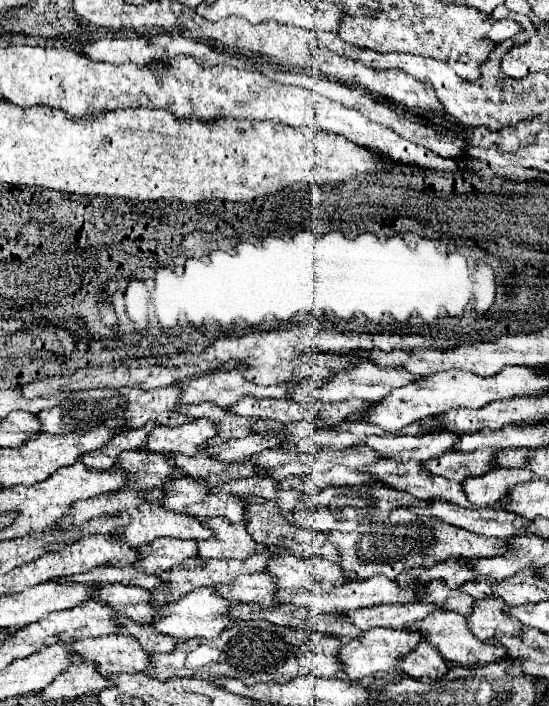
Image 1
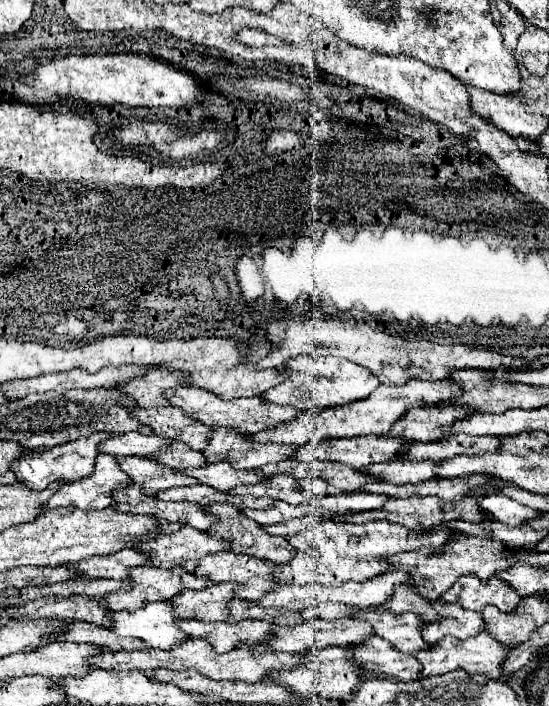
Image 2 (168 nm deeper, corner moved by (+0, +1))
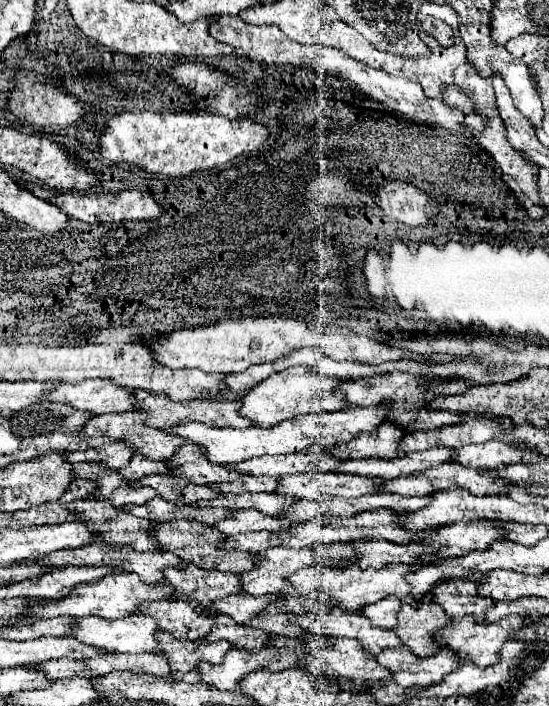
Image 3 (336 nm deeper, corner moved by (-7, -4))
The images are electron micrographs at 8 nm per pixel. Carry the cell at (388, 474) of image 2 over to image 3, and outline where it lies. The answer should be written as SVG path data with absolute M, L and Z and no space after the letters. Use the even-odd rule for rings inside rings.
M300 473L280 477L276 493L294 495L298 499L330 499L330 497L358 497L378 493L386 481L382 477L358 477L352 473Z

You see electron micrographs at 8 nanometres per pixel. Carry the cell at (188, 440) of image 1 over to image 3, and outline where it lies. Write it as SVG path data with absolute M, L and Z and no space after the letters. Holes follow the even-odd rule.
M112 443L104 445L98 449L88 449L88 451L70 451L66 453L66 461L78 463L78 461L104 461L106 467L112 469L122 469L126 463L130 463L130 457L134 455L134 449L126 449L126 445Z

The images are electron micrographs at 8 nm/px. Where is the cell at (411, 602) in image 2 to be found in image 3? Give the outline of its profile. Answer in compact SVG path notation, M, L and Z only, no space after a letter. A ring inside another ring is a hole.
M388 597L388 599L382 599L374 605L368 605L362 613L366 613L374 625L394 629L396 621L398 621L398 609L400 609L400 599Z

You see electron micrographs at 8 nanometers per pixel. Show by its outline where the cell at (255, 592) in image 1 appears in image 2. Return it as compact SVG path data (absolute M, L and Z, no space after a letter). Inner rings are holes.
M209 584L203 590L183 590L171 598L173 614L179 620L219 622L227 620L227 604L233 600L235 586Z

